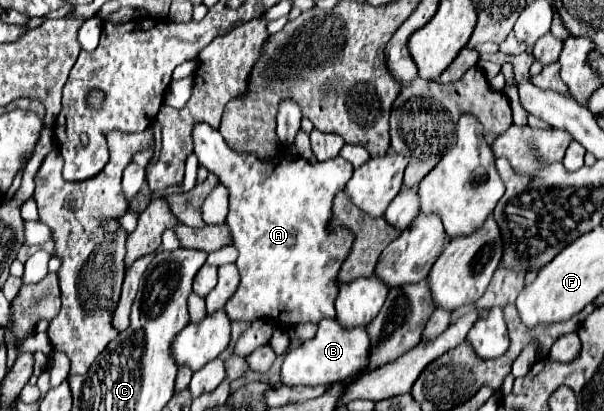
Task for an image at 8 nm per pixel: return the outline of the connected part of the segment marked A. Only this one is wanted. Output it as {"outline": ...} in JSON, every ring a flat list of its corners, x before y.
{"outline":[[199,121,193,125,193,145,199,163,209,171,217,173,221,183,229,187,231,207,225,225,231,231,231,241,239,251,237,267,241,273,241,283,235,295,225,305,225,313,235,321,255,321,255,319,275,319,283,321,285,327,295,323,317,323,319,319,335,315,335,273,339,263,343,263,347,251,351,249,353,235,347,229,327,231,327,219,331,217,331,199,341,191,347,179,353,175,353,165,341,157,329,161,309,163,303,157,287,159,283,151,271,161,259,161,255,155,241,155,225,145,225,139,209,123]]}

